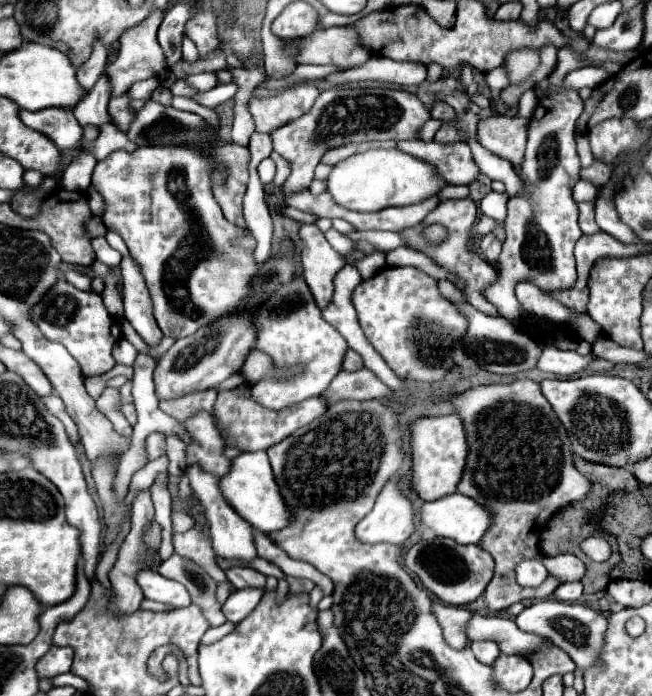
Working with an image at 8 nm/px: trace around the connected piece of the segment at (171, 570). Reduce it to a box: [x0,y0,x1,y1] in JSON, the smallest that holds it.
[157,554,227,626]

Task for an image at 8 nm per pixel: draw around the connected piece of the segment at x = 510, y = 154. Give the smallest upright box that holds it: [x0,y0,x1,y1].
[479,116,527,166]

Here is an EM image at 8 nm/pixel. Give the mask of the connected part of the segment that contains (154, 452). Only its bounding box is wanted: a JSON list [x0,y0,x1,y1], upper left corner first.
[145,432,165,460]

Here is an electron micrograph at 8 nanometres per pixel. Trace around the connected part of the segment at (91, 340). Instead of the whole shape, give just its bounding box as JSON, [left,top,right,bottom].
[31,280,123,376]

